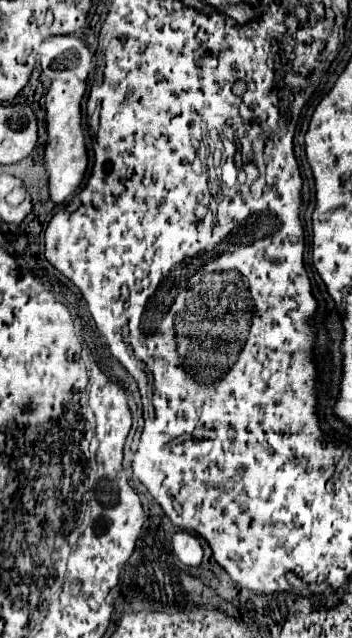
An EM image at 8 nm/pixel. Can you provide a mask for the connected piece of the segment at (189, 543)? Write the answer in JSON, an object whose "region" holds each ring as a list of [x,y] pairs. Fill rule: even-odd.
{"region":[[[187,532],[173,534],[173,552],[185,566],[199,566],[201,558],[203,558],[199,540]]]}

